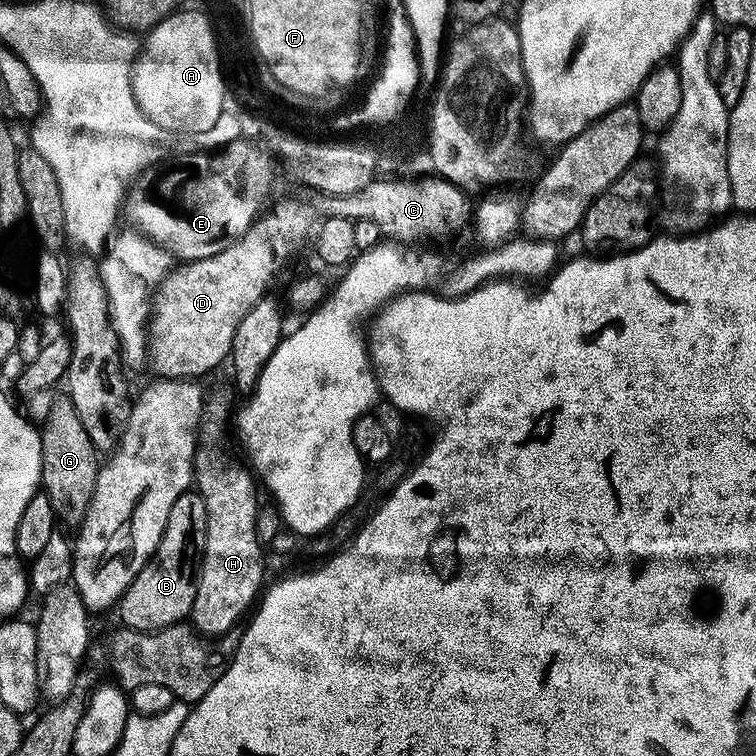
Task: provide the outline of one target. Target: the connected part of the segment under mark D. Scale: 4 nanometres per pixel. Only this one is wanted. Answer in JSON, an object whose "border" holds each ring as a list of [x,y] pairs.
{"border":[[[284,200],[270,212],[271,208],[239,242],[216,256],[181,263],[160,283],[148,322],[148,360],[157,377],[196,380],[231,357],[234,330],[252,307],[265,299],[264,291],[280,268],[280,256],[314,232],[312,208],[300,200]]]}

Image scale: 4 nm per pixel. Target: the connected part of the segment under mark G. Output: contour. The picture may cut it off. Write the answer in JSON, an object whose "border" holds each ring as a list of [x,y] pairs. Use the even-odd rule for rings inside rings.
{"border":[[[67,398],[53,402],[52,409],[44,420],[44,428],[42,424],[39,434],[42,442],[42,470],[40,471],[42,490],[50,498],[50,506],[54,510],[57,521],[65,529],[79,529],[90,506],[90,498],[94,494],[96,485],[92,464],[98,459],[98,453],[94,442],[90,442],[90,434],[86,434],[86,426],[82,426],[82,418],[78,418],[78,410],[74,410],[71,400]]]}

